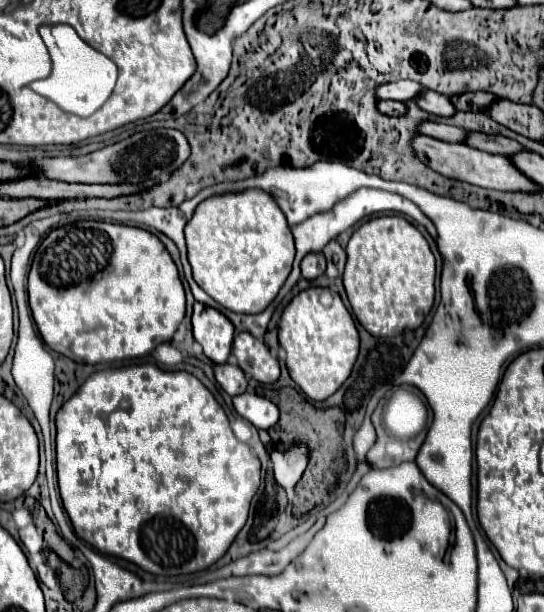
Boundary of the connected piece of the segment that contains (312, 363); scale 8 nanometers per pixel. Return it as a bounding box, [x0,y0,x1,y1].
[278,287,360,401]

